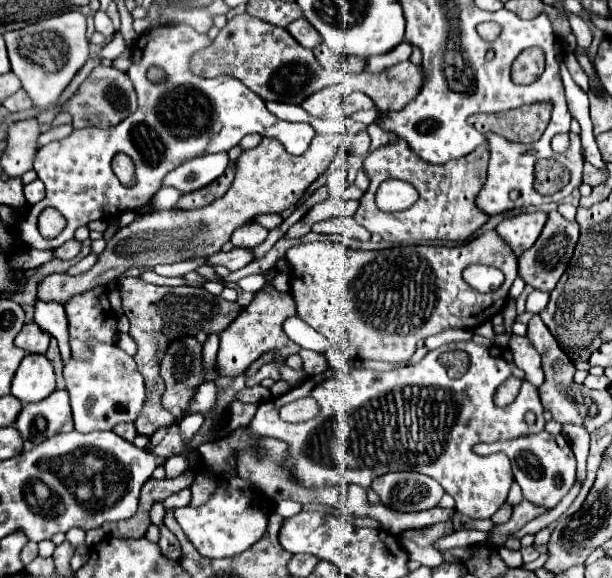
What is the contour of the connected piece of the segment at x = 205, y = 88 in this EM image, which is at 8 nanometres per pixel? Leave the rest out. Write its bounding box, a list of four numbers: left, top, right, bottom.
[18,24,316,250]

